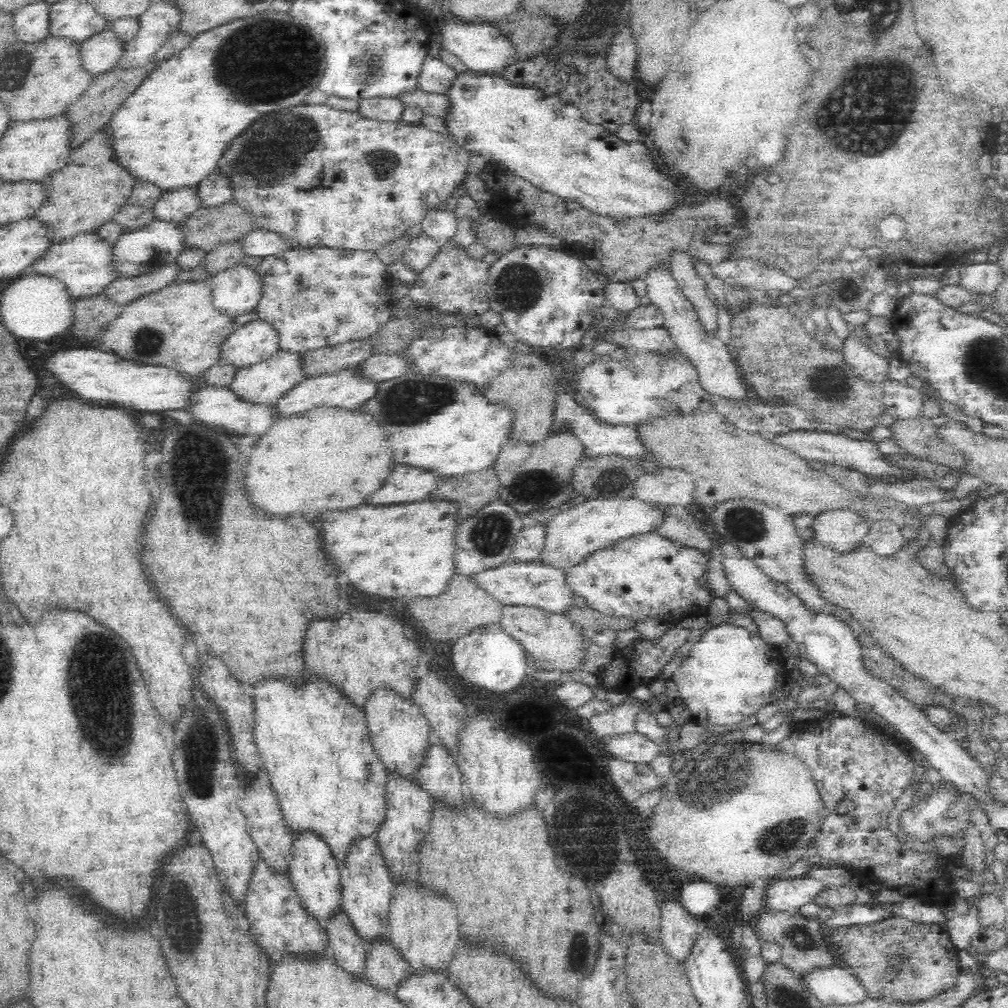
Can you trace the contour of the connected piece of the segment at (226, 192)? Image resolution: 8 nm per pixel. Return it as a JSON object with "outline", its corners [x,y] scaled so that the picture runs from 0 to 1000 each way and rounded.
{"outline":[[[217,168],[210,170],[202,179],[199,179],[194,188],[196,196],[204,205],[216,204],[230,199],[232,192],[228,177]]]}

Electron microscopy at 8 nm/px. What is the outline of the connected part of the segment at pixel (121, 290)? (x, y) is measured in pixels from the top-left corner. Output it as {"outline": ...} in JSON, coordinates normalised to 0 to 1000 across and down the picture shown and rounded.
{"outline":[[[176,258],[163,262],[153,270],[145,270],[139,274],[121,274],[110,280],[104,288],[111,298],[121,304],[135,298],[137,295],[161,288],[164,284],[171,283],[180,266]]]}

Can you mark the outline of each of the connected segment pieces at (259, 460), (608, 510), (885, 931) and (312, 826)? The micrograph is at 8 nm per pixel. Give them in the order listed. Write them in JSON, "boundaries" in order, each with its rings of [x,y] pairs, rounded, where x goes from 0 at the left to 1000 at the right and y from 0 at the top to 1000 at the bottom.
{"boundaries":[[[[319,403],[317,405],[310,405],[304,409],[298,409],[298,411],[290,412],[284,415],[276,415],[276,417],[270,420],[270,423],[261,431],[254,438],[254,446],[252,442],[248,442],[250,452],[248,452],[248,458],[246,458],[246,476],[244,476],[244,488],[248,490],[248,496],[264,506],[264,508],[276,508],[276,510],[290,510],[290,508],[304,508],[306,504],[319,504],[319,506],[343,506],[343,504],[349,504],[349,502],[355,502],[355,500],[361,500],[363,496],[371,490],[375,484],[379,484],[383,474],[391,468],[391,464],[395,459],[391,458],[391,443],[383,429],[379,427],[379,421],[375,421],[376,417],[358,407],[358,403],[354,405],[329,405],[328,403]]],[[[629,492],[619,495],[583,495],[579,499],[563,503],[542,520],[541,541],[536,555],[550,563],[567,563],[582,552],[614,536],[649,528],[659,518],[661,506],[663,504]]],[[[885,908],[857,919],[822,921],[821,931],[830,940],[832,953],[845,959],[863,990],[876,990],[892,996],[911,995],[939,984],[951,969],[950,942],[944,938],[937,917],[907,916]]],[[[264,673],[264,675],[258,675],[252,683],[252,732],[253,737],[260,751],[260,763],[263,771],[269,777],[281,808],[281,813],[287,819],[287,822],[293,829],[296,825],[302,825],[302,823],[309,823],[314,825],[315,829],[318,829],[323,833],[323,837],[326,837],[327,843],[330,845],[331,851],[335,855],[341,853],[343,845],[345,845],[345,839],[349,833],[355,833],[359,829],[371,828],[373,823],[377,821],[381,810],[383,810],[383,797],[381,792],[383,790],[383,776],[385,765],[382,758],[375,752],[373,746],[371,746],[369,735],[367,734],[367,726],[365,725],[362,705],[361,703],[353,702],[350,696],[342,689],[342,687],[338,683],[331,681],[325,677],[319,677],[319,675],[313,675],[313,673],[300,673],[296,679],[294,677],[284,677],[284,675],[276,675],[276,673]]]]}

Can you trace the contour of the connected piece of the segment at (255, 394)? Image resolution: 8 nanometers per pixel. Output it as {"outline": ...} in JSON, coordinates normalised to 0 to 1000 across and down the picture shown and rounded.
{"outline":[[[277,345],[268,355],[254,361],[237,365],[227,384],[242,397],[248,399],[275,399],[284,389],[292,385],[297,379],[306,375],[301,367],[301,350],[288,349]]]}

